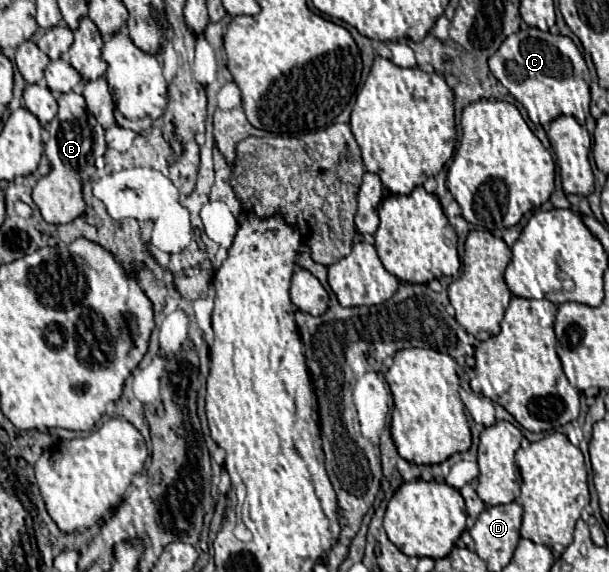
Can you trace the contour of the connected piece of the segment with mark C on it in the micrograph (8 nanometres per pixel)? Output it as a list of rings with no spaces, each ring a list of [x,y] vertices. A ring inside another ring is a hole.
[[[528,27],[506,37],[500,49],[488,59],[492,75],[524,105],[528,117],[548,129],[550,121],[560,115],[572,115],[580,123],[588,115],[590,103],[590,71],[574,41],[564,35],[544,33]]]

